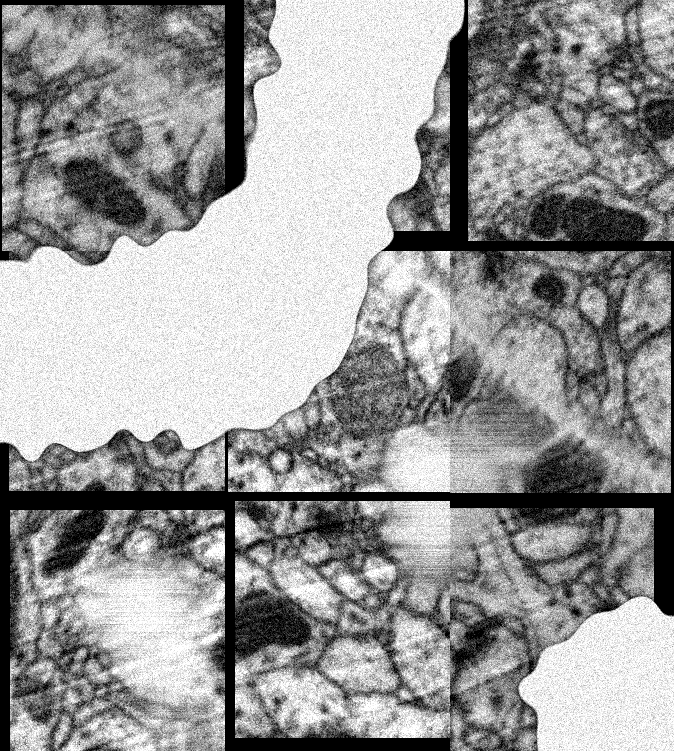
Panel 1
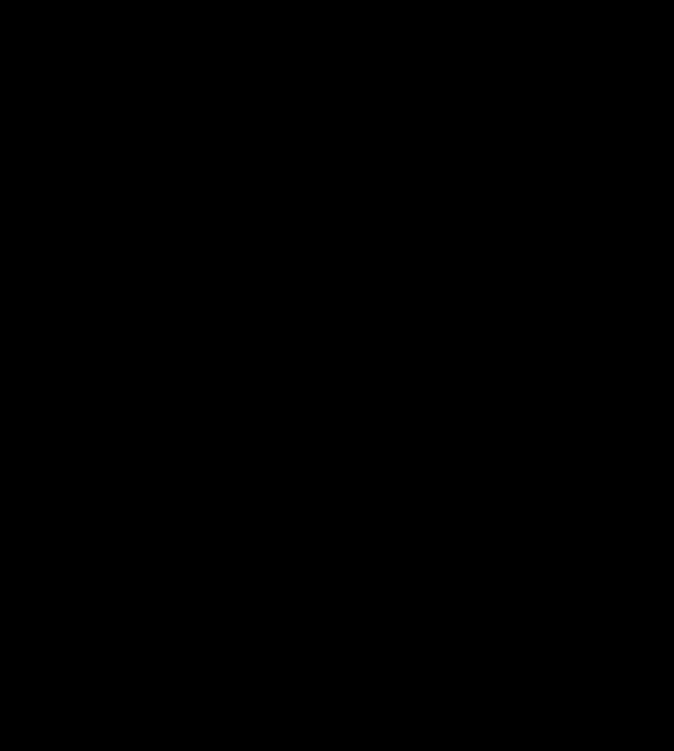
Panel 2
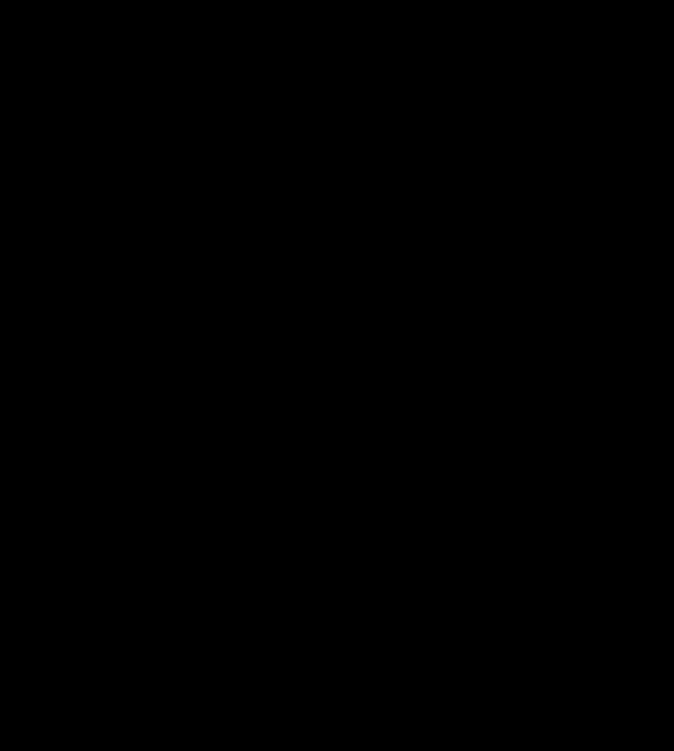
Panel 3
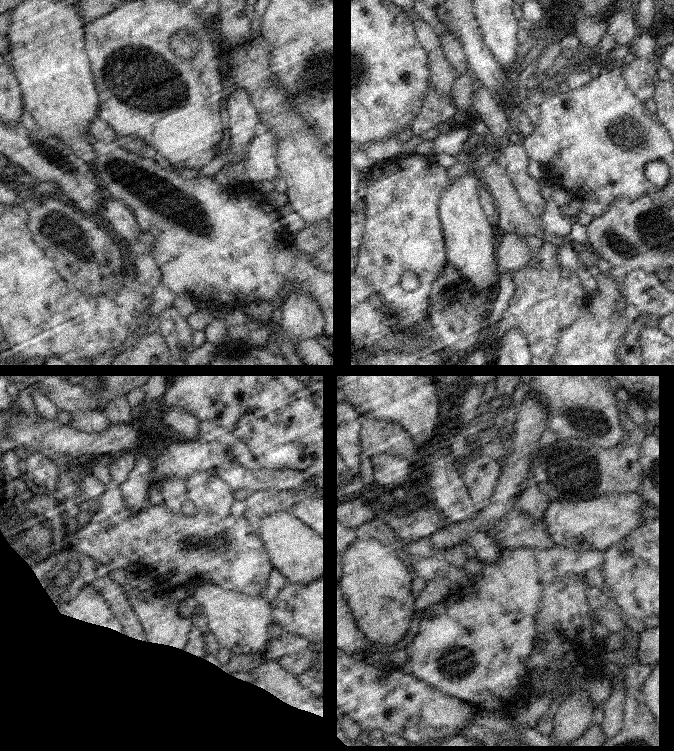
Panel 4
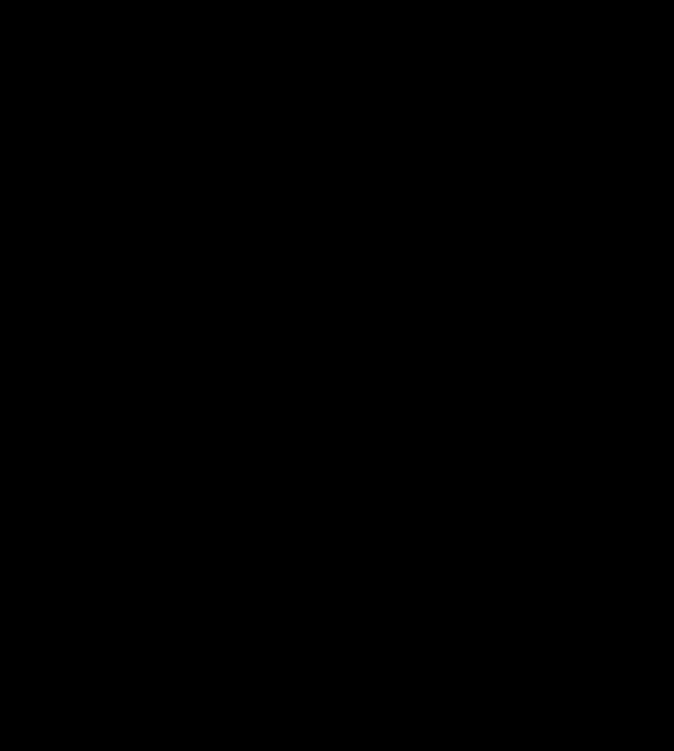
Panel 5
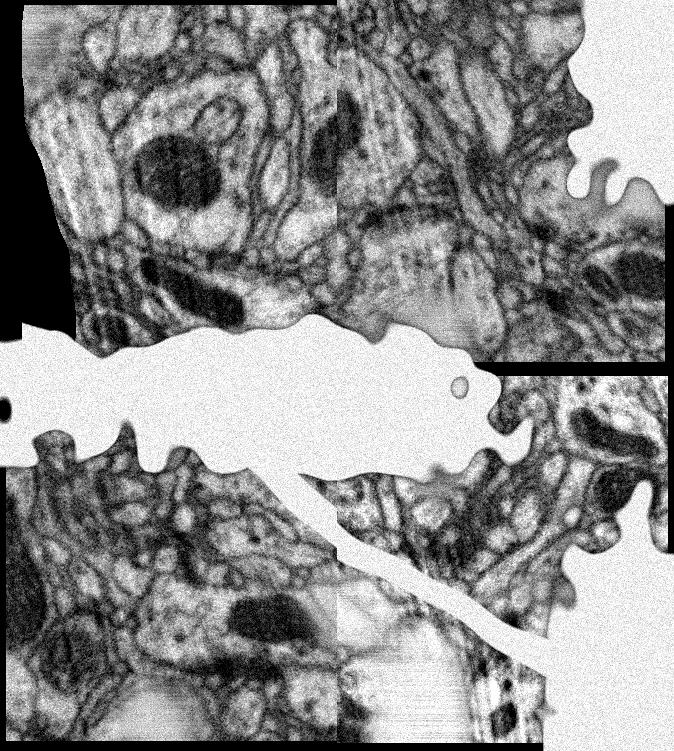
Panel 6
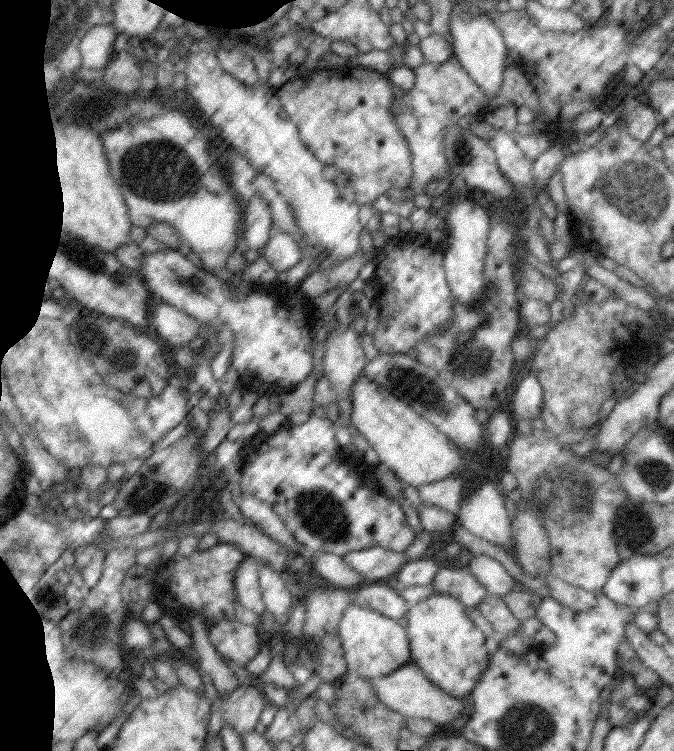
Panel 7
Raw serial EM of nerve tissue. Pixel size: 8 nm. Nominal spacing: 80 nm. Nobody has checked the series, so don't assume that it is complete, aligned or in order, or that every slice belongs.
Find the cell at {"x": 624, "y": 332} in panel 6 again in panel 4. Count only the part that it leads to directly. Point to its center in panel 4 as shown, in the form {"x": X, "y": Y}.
{"x": 641, "y": 288}

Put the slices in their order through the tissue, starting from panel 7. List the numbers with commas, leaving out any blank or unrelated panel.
7, 4, 6, 1

